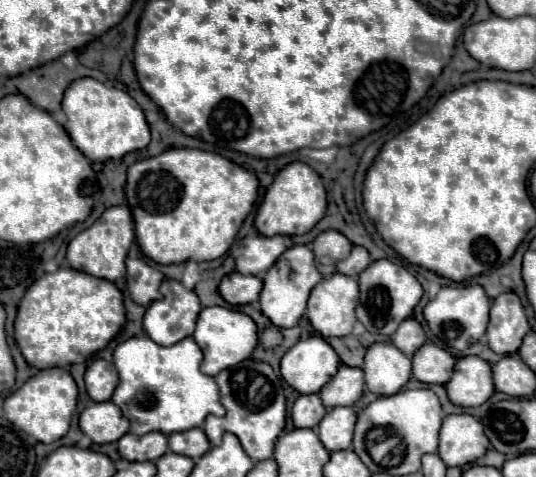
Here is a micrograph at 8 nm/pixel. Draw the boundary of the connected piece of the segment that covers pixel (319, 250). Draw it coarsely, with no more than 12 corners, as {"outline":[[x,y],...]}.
{"outline":[[337,230],[321,232],[311,248],[321,274],[333,274],[353,244]]}

